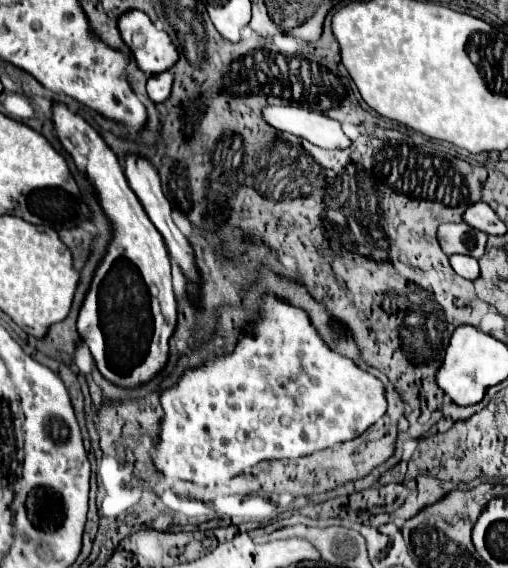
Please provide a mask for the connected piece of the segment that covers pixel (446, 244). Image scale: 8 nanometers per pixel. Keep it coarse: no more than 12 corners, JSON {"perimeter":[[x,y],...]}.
{"perimeter":[[465,222],[441,224],[437,242],[447,256],[481,258],[487,234]]}

